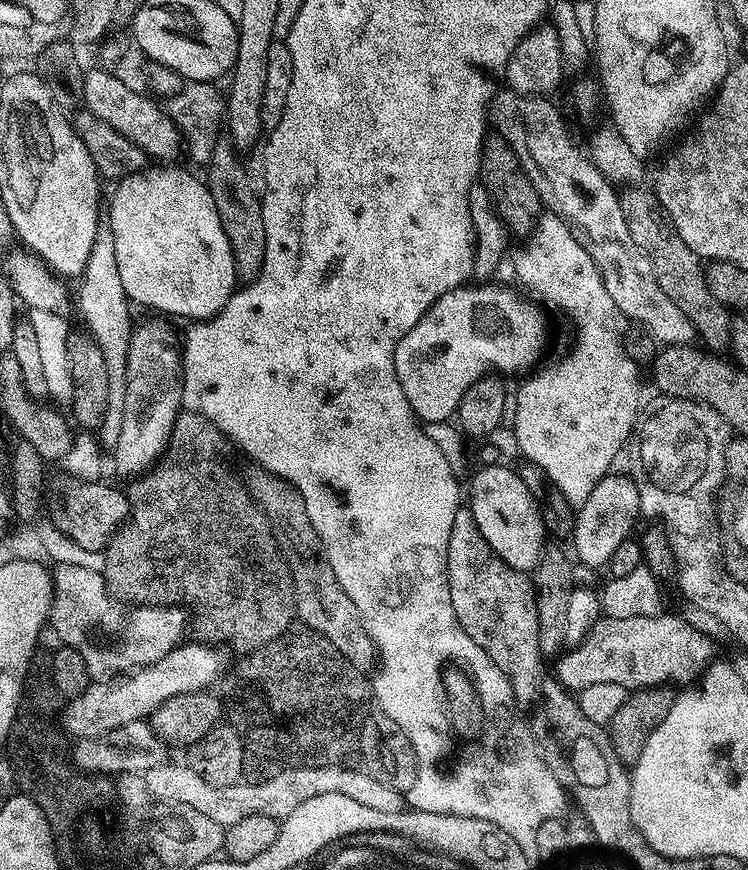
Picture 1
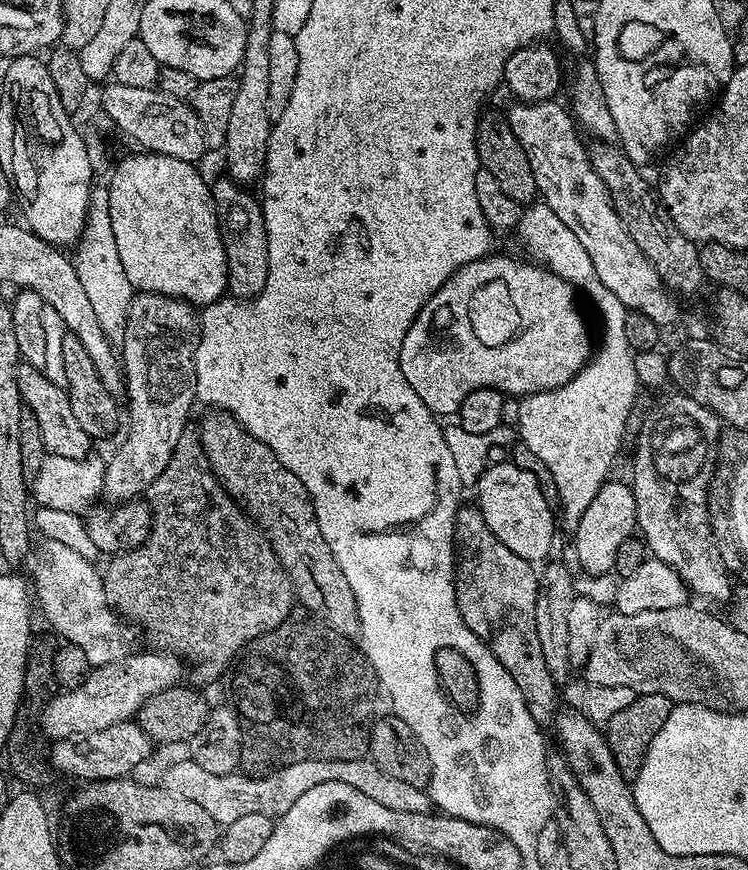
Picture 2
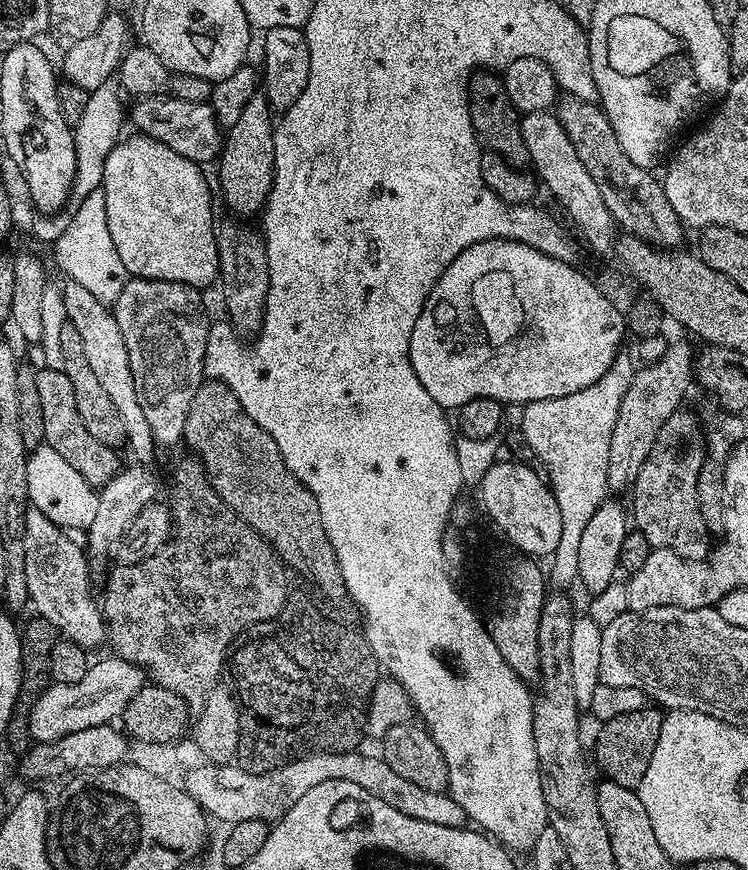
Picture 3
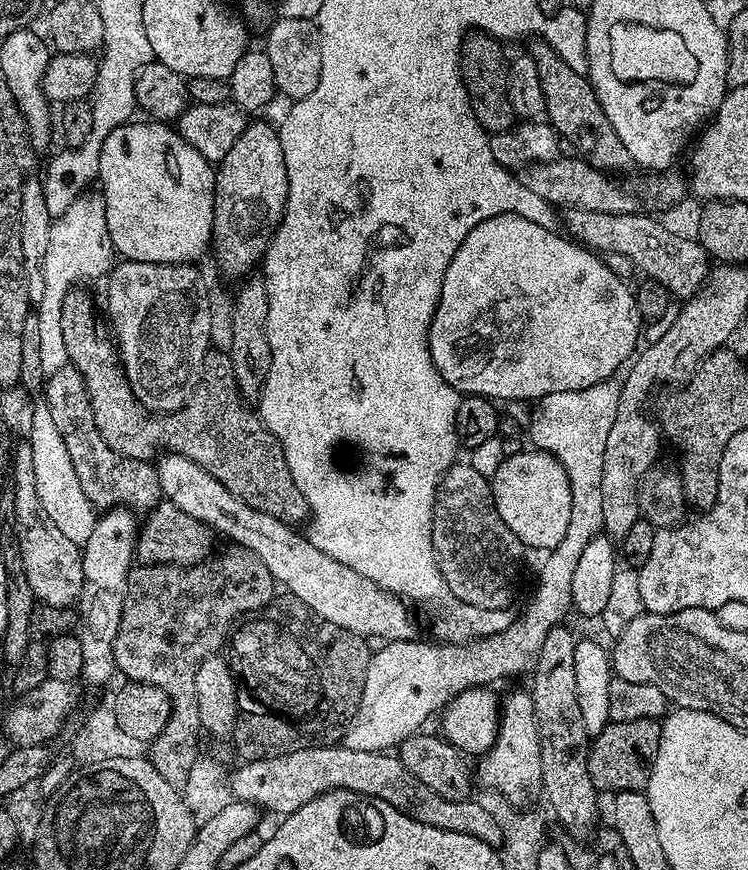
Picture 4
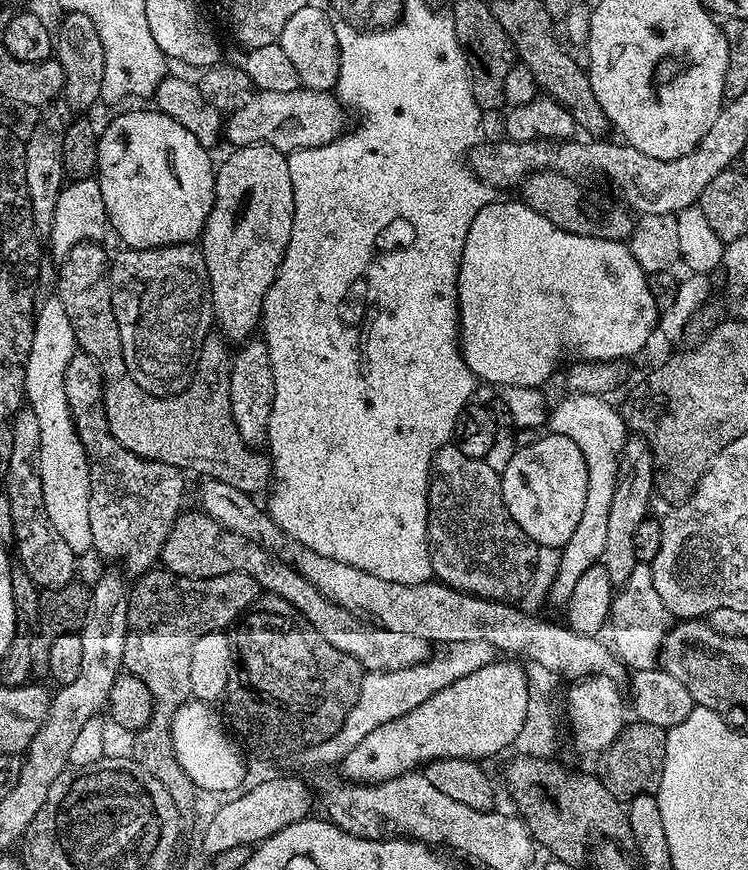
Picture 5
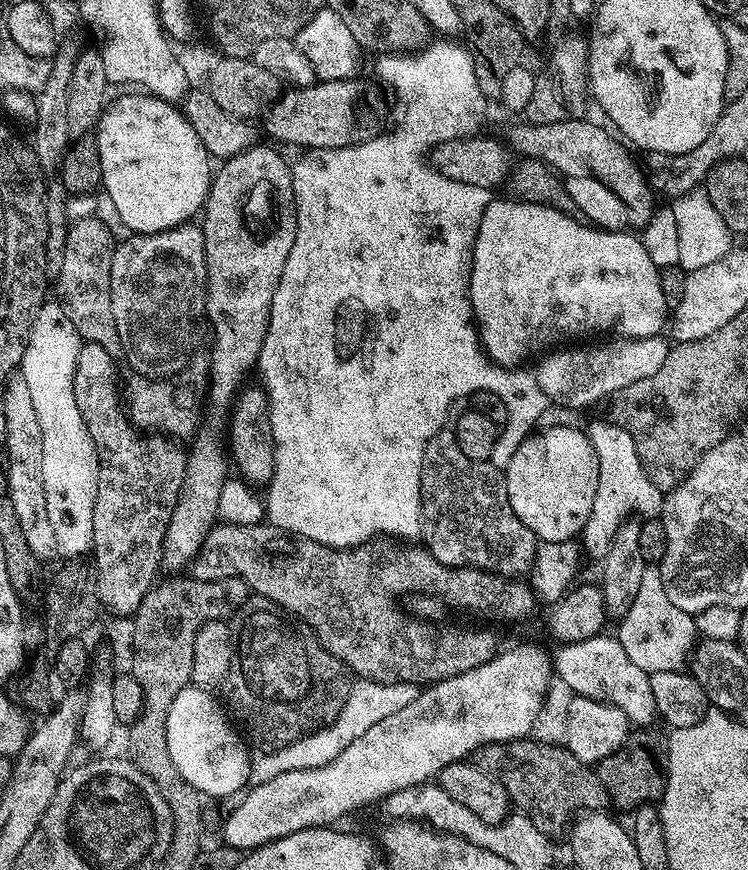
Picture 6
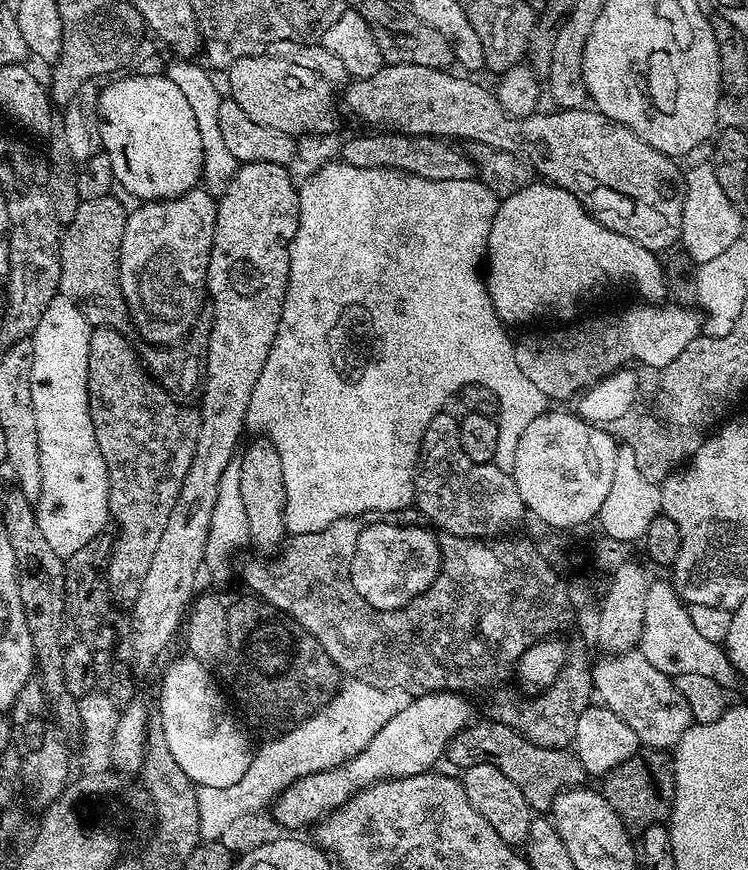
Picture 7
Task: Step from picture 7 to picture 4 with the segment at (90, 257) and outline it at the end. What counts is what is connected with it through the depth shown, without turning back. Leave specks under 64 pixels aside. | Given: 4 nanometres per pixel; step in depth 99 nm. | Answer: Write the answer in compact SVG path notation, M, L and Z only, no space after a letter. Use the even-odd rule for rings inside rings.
M80 286L73 287L62 302L62 342L66 342L68 363L82 374L86 382L86 394L90 398L90 410L94 414L94 426L98 426L98 434L106 438L106 446L126 458L147 461L151 461L161 450L180 452L182 458L202 466L206 474L218 478L218 482L222 482L222 486L226 486L230 494L242 498L246 506L254 506L254 510L262 510L262 514L270 514L287 524L303 525L310 516L306 498L302 490L298 490L294 474L290 474L290 466L286 462L280 439L267 428L253 409L252 412L248 409L251 407L238 390L232 359L227 352L216 356L216 360L208 360L207 372L204 372L204 380L199 391L196 391L195 399L191 399L189 404L183 404L177 412L153 414L132 392L113 341L104 337L104 332L96 321L96 304L92 301L91 294L83 292L82 289Z

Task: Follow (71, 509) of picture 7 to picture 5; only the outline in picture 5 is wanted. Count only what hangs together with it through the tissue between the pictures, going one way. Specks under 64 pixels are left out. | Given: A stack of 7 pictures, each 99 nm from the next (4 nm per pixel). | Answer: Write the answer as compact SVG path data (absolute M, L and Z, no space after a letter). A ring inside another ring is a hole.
M51 298L39 305L32 322L32 349L24 363L24 395L27 407L38 418L42 433L40 447L40 477L42 478L42 498L46 502L46 514L62 534L66 546L77 554L93 551L90 538L90 478L88 477L88 456L70 414L66 402L66 366L78 351L74 338L74 326L61 306L59 299Z

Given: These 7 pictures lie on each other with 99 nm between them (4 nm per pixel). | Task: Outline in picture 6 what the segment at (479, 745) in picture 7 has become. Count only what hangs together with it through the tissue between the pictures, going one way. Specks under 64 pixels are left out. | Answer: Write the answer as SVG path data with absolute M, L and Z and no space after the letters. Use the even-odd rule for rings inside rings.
M523 738L504 743L483 744L474 753L474 763L483 772L488 772L500 780L509 794L511 803L521 813L531 818L539 830L544 831L548 837L556 838L564 827L564 831L569 827L570 821L581 810L600 810L605 807L604 787L600 781L599 771L593 765L583 764L578 758L574 758L574 754L570 754L570 750L563 743L532 739Z

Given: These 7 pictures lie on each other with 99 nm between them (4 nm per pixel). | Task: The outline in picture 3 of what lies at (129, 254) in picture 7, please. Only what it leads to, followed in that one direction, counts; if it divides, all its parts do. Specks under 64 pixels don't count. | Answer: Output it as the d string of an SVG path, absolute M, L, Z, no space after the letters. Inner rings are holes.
M128 278L122 286L121 293L118 294L114 303L114 315L118 322L118 330L122 330L122 342L126 342L126 354L130 354L130 370L134 374L134 386L138 390L138 398L142 406L142 414L146 422L150 422L150 430L157 445L180 444L184 439L184 427L188 421L188 400L191 400L192 392L195 392L197 382L205 382L206 368L200 365L200 355L205 344L210 342L208 335L208 316L204 313L204 304L200 301L201 289L193 288L190 284L182 282L170 282L169 280L142 280L139 278Z

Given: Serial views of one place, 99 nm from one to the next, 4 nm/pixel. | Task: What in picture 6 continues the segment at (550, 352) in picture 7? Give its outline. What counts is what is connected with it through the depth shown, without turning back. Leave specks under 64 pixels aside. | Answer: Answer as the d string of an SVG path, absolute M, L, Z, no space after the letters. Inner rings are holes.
M638 336L635 338L608 338L608 339L616 339L616 340L608 340L605 344L588 344L592 342L580 342L577 348L564 348L568 346L560 346L555 350L549 351L552 352L548 357L545 358L544 361L541 362L537 368L534 368L534 375L536 377L536 381L538 382L538 386L542 386L542 390L546 395L548 395L549 401L553 405L561 404L564 408L584 408L587 404L596 404L599 400L604 400L607 396L610 398L615 397L619 390L622 389L624 384L628 384L631 380L640 379L640 376L646 376L649 372L654 372L656 368L661 368L662 362L666 362L666 358L668 357L668 349L670 347L669 341L660 336Z

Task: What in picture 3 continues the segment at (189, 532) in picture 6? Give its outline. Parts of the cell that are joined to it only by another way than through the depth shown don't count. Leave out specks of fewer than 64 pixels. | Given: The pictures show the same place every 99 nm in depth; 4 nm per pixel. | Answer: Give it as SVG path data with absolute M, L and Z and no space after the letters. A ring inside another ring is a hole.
M257 94L246 102L242 114L238 114L238 122L227 129L222 140L218 157L220 164L220 192L224 200L233 208L240 218L252 218L261 211L268 202L274 178L274 109L268 103L268 97Z

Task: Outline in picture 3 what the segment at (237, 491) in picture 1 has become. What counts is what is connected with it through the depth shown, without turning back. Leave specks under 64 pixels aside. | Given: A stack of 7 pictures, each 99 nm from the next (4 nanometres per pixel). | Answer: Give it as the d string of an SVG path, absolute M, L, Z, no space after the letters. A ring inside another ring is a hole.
M199 459L184 460L172 472L172 522L175 528L167 542L150 558L137 564L116 564L102 596L106 640L121 660L136 664L155 683L174 690L188 707L200 708L204 692L220 667L229 636L253 620L282 611L290 598L289 569L274 550L261 544L255 532L212 489Z

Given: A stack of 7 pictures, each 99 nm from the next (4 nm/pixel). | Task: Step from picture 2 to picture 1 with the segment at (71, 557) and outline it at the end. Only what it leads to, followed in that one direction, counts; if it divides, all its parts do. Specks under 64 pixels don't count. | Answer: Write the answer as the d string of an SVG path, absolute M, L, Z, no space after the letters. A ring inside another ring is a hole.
M59 565L52 586L50 628L56 631L61 645L78 650L93 681L103 682L121 674L131 674L150 666L179 646L181 625L186 620L180 606L135 605L133 612L120 612L108 590L103 575L78 565Z

